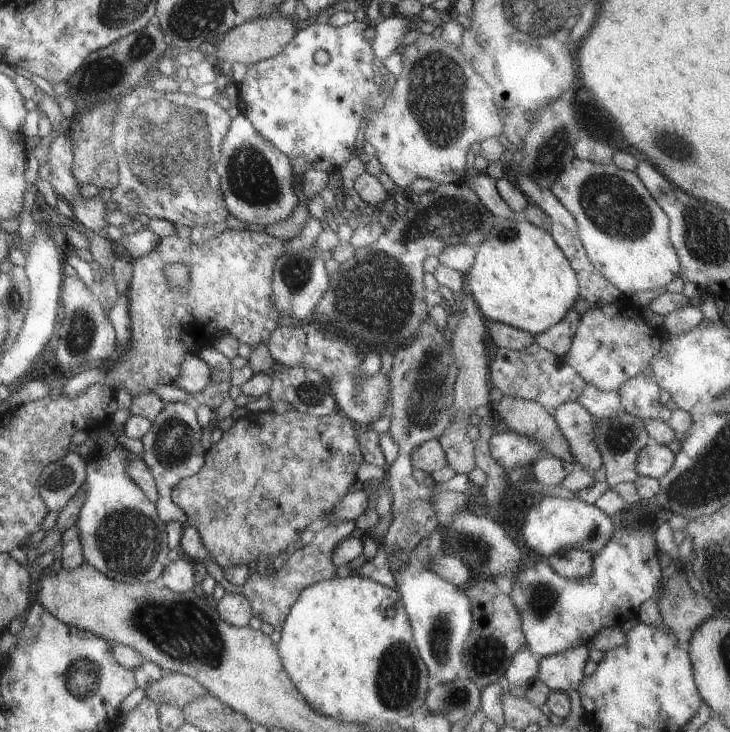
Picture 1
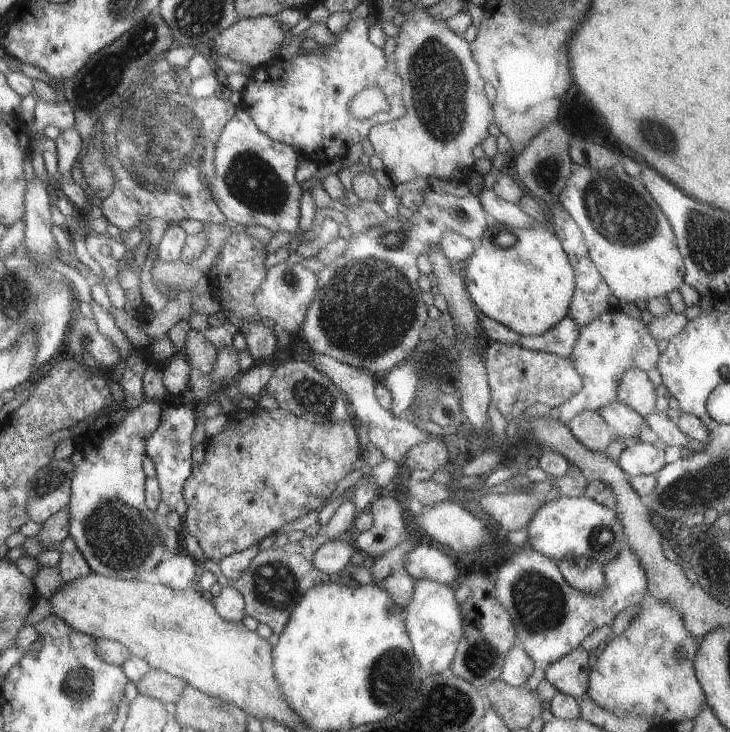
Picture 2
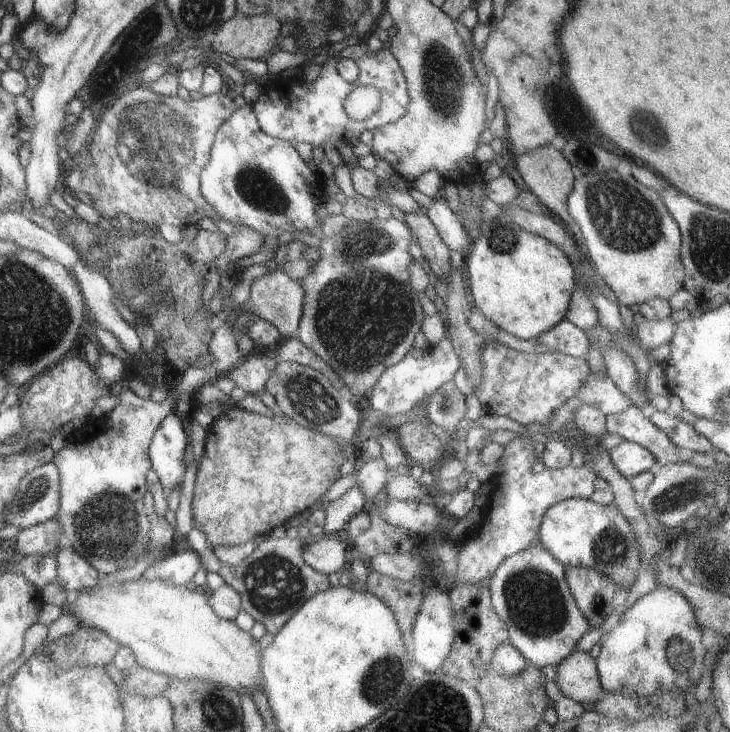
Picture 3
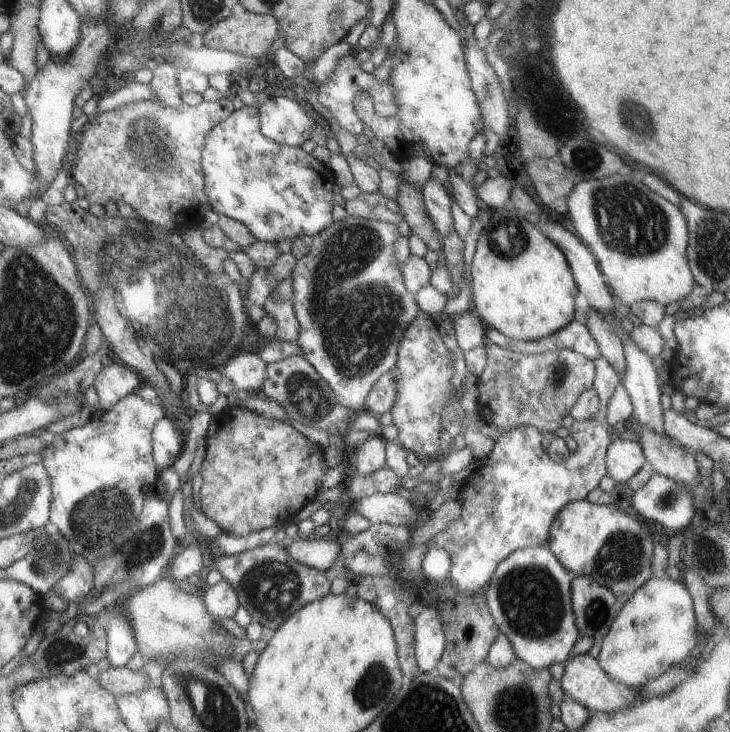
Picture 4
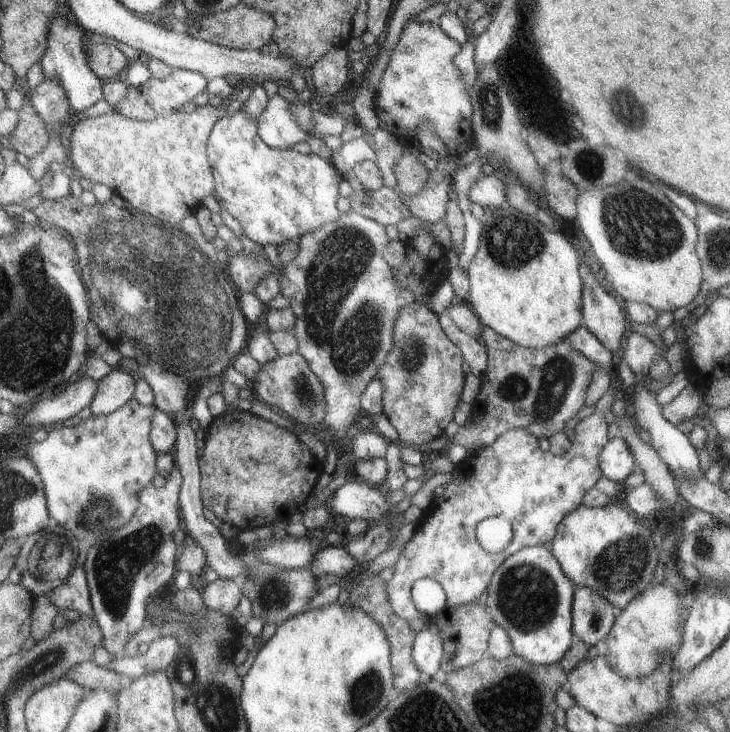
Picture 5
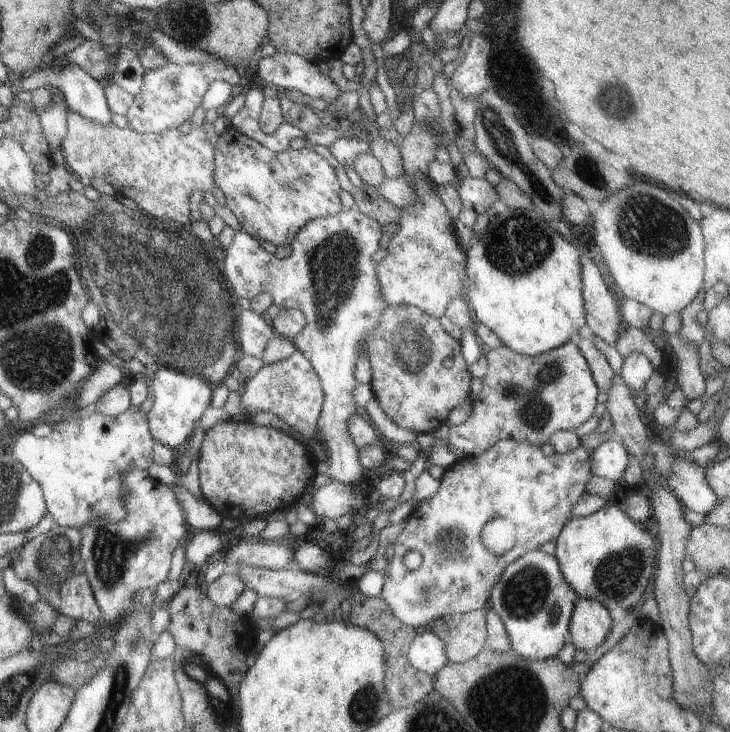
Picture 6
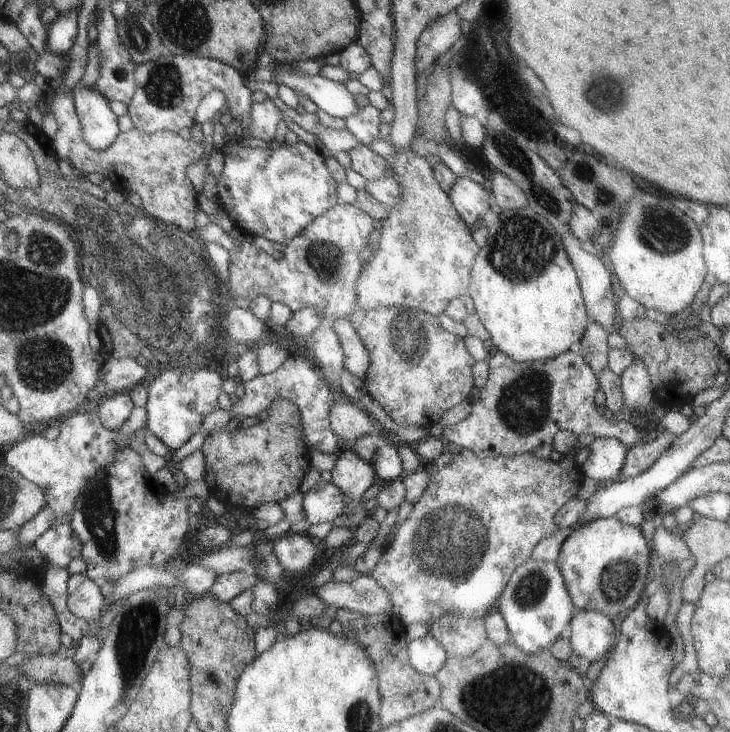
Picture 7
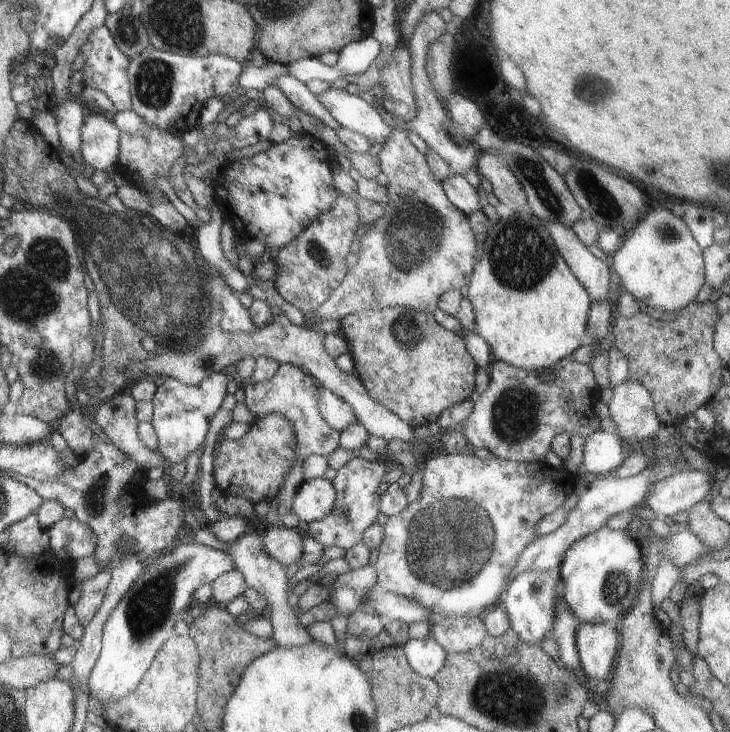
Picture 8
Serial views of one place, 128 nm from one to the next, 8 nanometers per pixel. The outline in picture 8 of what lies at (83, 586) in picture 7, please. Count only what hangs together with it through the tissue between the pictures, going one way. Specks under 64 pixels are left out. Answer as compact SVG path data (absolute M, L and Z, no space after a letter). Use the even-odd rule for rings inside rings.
M106 567L100 569L92 578L72 584L73 587L79 586L79 590L81 590L79 599L73 605L75 617L81 627L84 628L97 613L105 597L106 587L110 579L110 571Z

